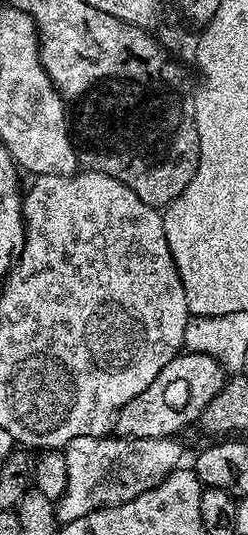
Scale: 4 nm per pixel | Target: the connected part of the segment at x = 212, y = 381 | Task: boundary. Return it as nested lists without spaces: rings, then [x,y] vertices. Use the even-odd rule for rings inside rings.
[[[183,351],[178,357],[170,361],[125,407],[119,409],[113,426],[114,436],[132,437],[133,439],[153,439],[154,437],[174,438],[175,433],[187,429],[191,424],[202,418],[203,412],[209,403],[221,391],[225,380],[225,369],[219,364],[216,358],[205,353]]]

